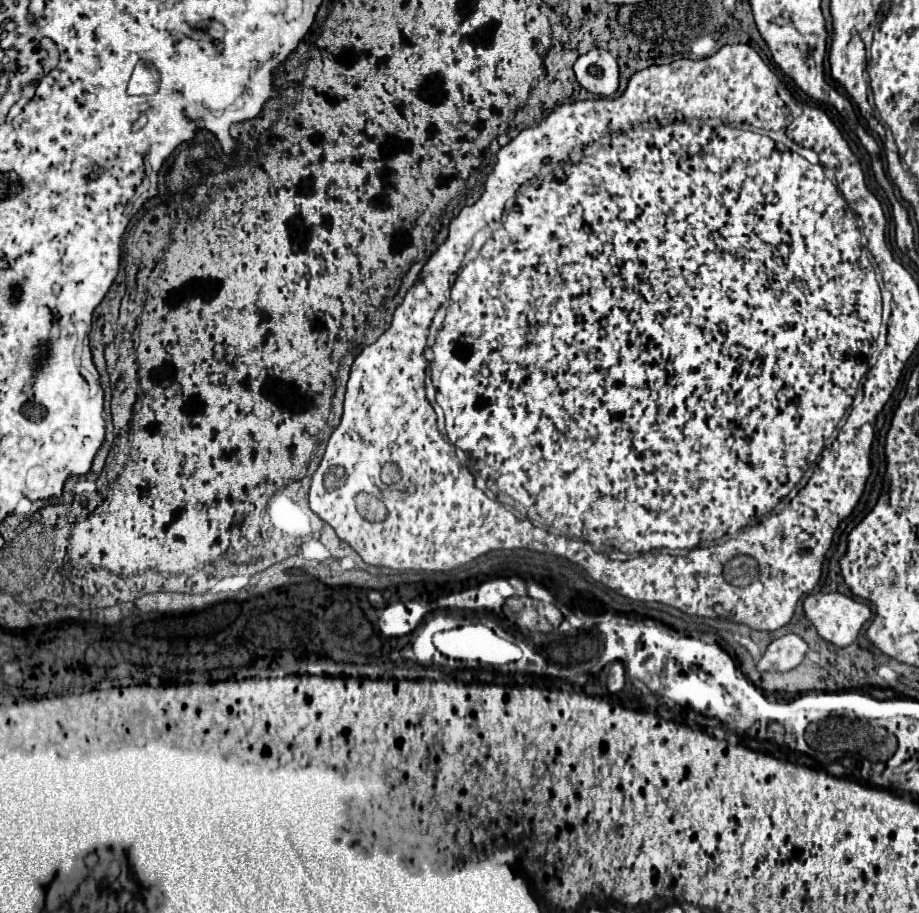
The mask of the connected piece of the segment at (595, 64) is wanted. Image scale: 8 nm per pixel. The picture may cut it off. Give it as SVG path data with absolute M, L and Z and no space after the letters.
M602 48L590 50L574 64L576 80L588 92L600 96L614 96L618 90L618 64L616 58Z

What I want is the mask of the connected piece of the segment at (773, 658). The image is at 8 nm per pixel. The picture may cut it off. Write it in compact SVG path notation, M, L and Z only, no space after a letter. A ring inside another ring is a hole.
M786 634L786 636L776 638L768 644L768 648L762 654L762 658L758 660L756 668L758 668L758 672L786 672L786 670L792 670L802 662L806 650L808 650L808 646L800 636Z

